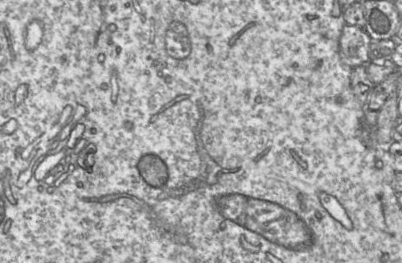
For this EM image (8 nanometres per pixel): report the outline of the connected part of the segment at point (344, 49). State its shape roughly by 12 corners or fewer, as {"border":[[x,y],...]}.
{"border":[[345,24],[339,39],[341,61],[367,64],[371,37]]}

